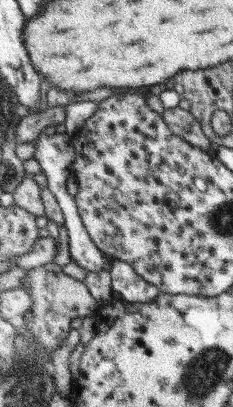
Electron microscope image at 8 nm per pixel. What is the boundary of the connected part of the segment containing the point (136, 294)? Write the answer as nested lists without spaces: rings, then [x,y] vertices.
[[[114,259],[108,269],[112,276],[113,290],[120,294],[121,299],[133,304],[156,302],[161,293],[159,287],[147,282],[128,262]]]

